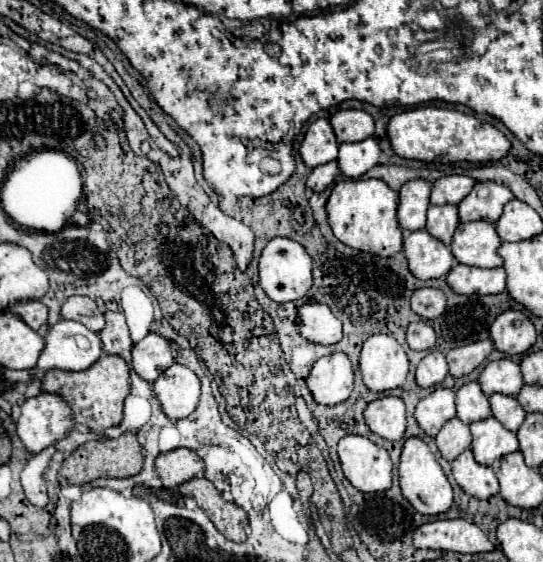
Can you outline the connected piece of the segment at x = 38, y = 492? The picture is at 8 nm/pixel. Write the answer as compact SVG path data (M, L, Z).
M52 444L52 446L48 446L46 450L42 450L40 454L34 454L34 456L26 462L26 466L24 466L24 470L22 470L22 486L24 486L26 498L28 498L32 504L40 506L40 508L44 508L46 502L48 502L46 482L44 482L44 470L48 468L50 458L52 458L54 452L56 452L56 448L54 448L54 444Z

